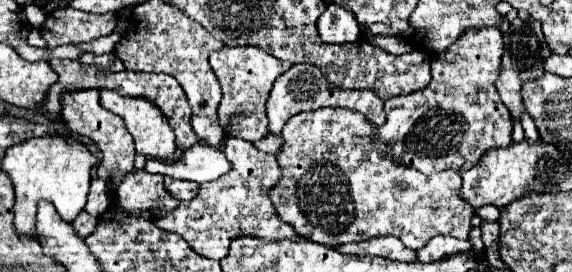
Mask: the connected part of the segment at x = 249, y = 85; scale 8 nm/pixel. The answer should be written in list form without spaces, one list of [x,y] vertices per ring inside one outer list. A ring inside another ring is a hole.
[[[237,46],[237,48],[223,48],[219,52],[209,54],[209,64],[219,78],[223,100],[219,104],[219,124],[225,136],[239,136],[243,140],[255,142],[267,136],[267,116],[265,116],[265,102],[273,88],[273,82],[285,74],[293,64],[277,60],[275,56],[267,54],[255,46]]]

